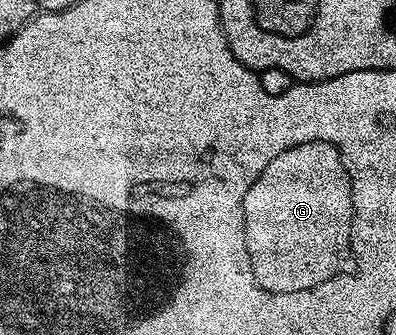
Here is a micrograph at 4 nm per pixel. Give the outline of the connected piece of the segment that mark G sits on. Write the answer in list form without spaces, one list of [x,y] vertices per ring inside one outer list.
[[[314,135],[314,139],[302,139],[302,143],[290,143],[290,147],[282,147],[278,155],[270,155],[270,159],[266,159],[262,167],[258,167],[258,175],[250,179],[252,191],[270,191],[270,203],[278,203],[278,267],[274,267],[274,271],[278,271],[278,291],[298,291],[298,287],[310,287],[310,283],[318,283],[318,279],[326,279],[326,275],[334,275],[334,271],[342,267],[342,259],[346,259],[346,231],[350,231],[350,187],[346,187],[346,175],[342,175],[342,163],[338,163],[340,153],[346,153],[342,151],[342,143],[334,143],[334,139],[326,139],[326,135]]]

